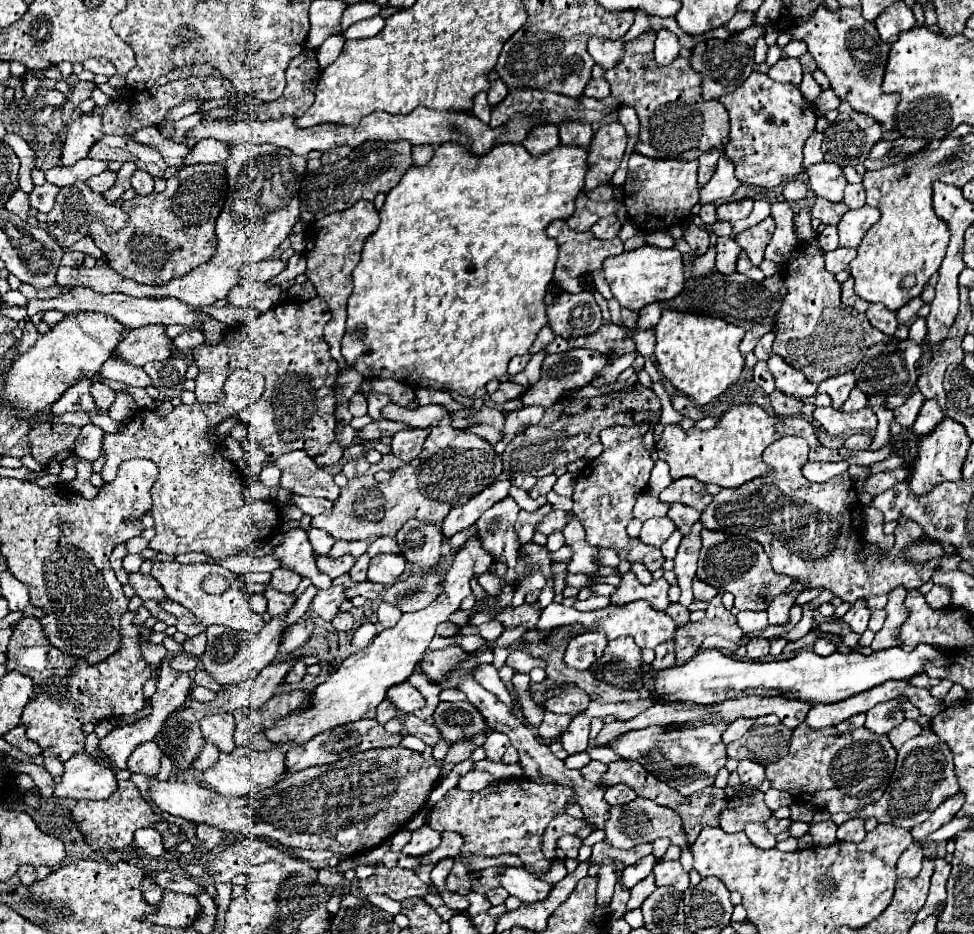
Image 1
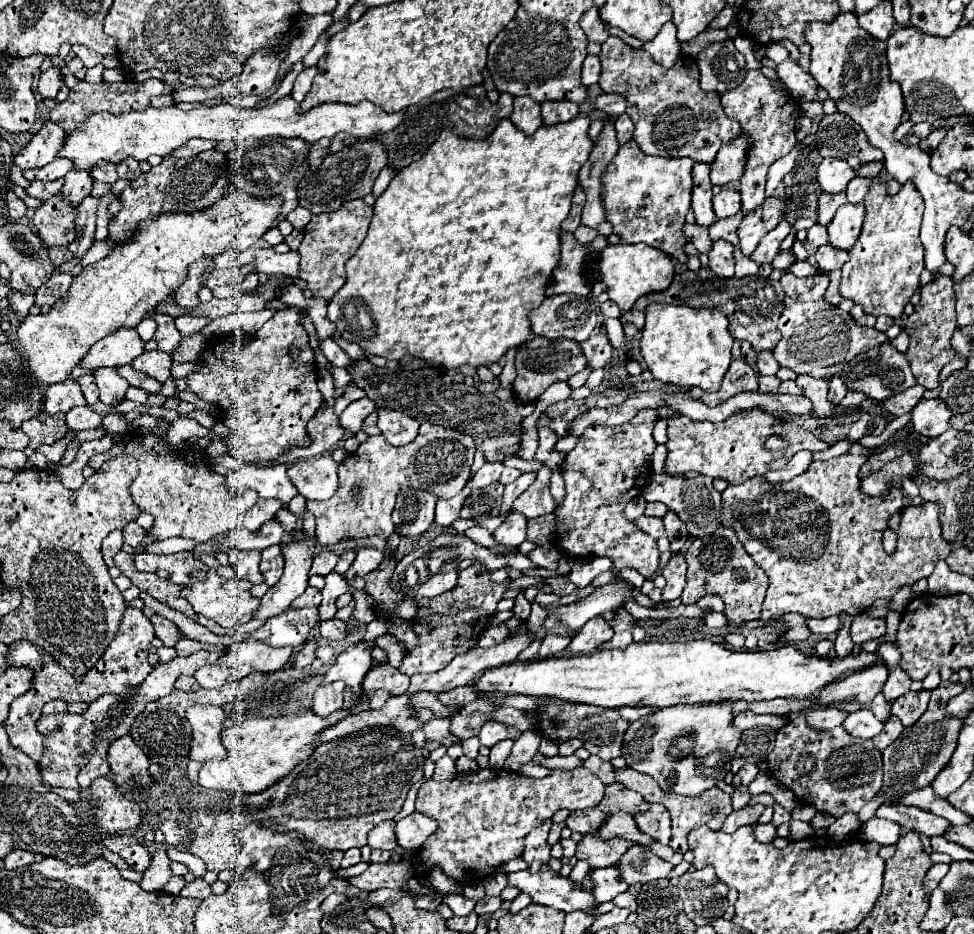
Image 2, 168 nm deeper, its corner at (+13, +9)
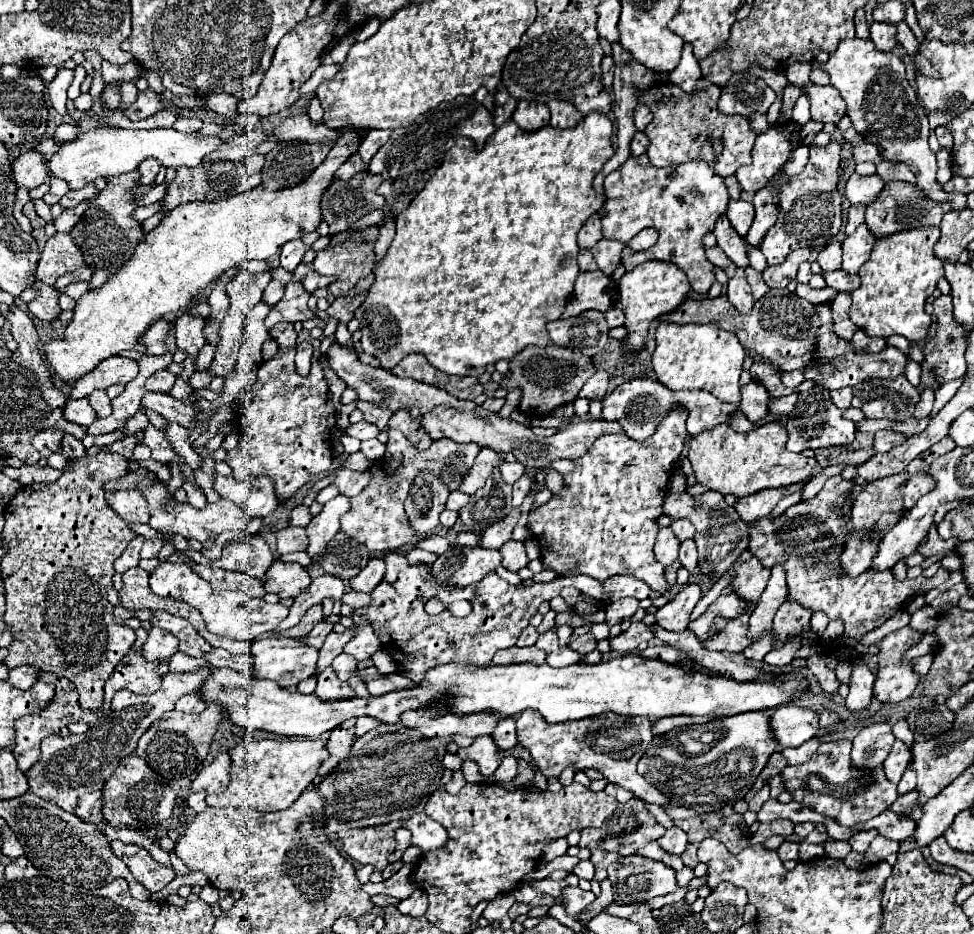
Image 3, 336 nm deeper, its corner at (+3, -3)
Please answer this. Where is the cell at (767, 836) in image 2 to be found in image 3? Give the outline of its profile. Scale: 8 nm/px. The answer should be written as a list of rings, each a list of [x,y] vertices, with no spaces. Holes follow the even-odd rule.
[[[785,840],[779,848],[777,848],[777,852],[779,852],[779,858],[785,862],[785,860],[799,860],[799,852],[797,852],[797,844],[795,842],[789,842],[789,840]]]

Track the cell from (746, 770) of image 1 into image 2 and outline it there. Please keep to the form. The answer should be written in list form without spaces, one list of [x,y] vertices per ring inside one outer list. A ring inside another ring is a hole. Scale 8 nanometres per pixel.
[[[745,764],[739,770],[739,774],[733,776],[733,786],[743,786],[743,784],[747,786],[747,784],[751,784],[755,780],[757,774],[759,774],[759,766],[757,764]]]

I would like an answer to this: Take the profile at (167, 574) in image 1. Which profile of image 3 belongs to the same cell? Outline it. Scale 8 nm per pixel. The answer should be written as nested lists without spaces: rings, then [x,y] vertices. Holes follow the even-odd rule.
[[[161,562],[149,576],[149,586],[155,594],[159,596],[169,596],[175,600],[183,600],[187,604],[191,604],[193,608],[201,610],[201,616],[205,620],[205,626],[217,634],[217,636],[225,636],[225,638],[233,638],[233,640],[249,640],[253,642],[255,636],[263,634],[263,632],[271,632],[281,620],[285,620],[285,616],[289,614],[289,608],[281,606],[281,604],[267,604],[261,598],[251,598],[247,602],[241,600],[239,592],[225,592],[225,594],[217,594],[209,582],[201,580],[191,564],[187,562]]]

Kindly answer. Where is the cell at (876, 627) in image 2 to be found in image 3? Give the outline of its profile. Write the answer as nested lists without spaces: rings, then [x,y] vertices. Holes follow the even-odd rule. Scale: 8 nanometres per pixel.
[[[905,626],[901,630],[887,634],[883,640],[875,644],[879,652],[875,654],[878,673],[873,684],[873,698],[881,704],[901,702],[915,692],[919,674],[913,672],[909,662],[901,664],[901,656],[911,644],[919,642],[921,636],[921,632],[913,630],[911,626]]]

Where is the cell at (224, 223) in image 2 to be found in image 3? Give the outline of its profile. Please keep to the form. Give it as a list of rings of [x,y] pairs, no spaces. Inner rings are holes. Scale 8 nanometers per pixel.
[[[343,130],[341,138],[331,148],[327,160],[301,184],[293,188],[283,188],[277,192],[267,192],[261,186],[237,194],[233,198],[217,200],[217,202],[191,202],[177,206],[171,210],[161,224],[151,230],[143,242],[137,244],[133,256],[113,274],[103,286],[89,288],[75,304],[73,308],[73,320],[65,328],[65,336],[59,340],[45,342],[43,350],[47,356],[47,362],[53,366],[57,378],[61,382],[79,380],[87,372],[91,372],[99,362],[103,362],[109,356],[115,356],[125,350],[133,350],[145,330],[171,312],[183,312],[187,310],[189,302],[197,298],[209,284],[213,284],[221,274],[225,274],[229,268],[245,262],[245,260],[267,260],[269,256],[277,254],[277,248],[281,248],[285,242],[301,238],[305,232],[311,232],[321,222],[321,208],[319,200],[325,188],[331,184],[335,170],[349,158],[349,154],[357,152],[359,140],[357,134],[351,130]]]

